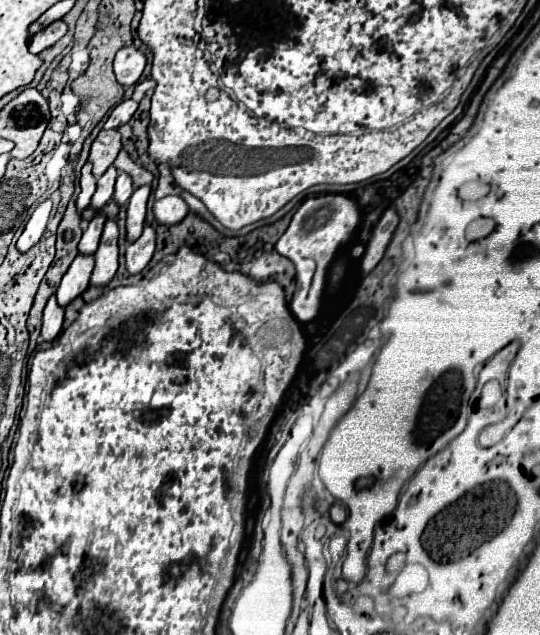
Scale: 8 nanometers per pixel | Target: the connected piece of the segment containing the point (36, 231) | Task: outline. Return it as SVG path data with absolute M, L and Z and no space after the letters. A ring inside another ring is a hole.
M44 200L44 202L38 204L38 208L34 210L32 218L28 220L22 236L16 242L16 248L20 252L28 252L42 238L42 232L46 228L46 222L48 222L48 216L50 216L50 210L52 210L52 202L50 200Z

